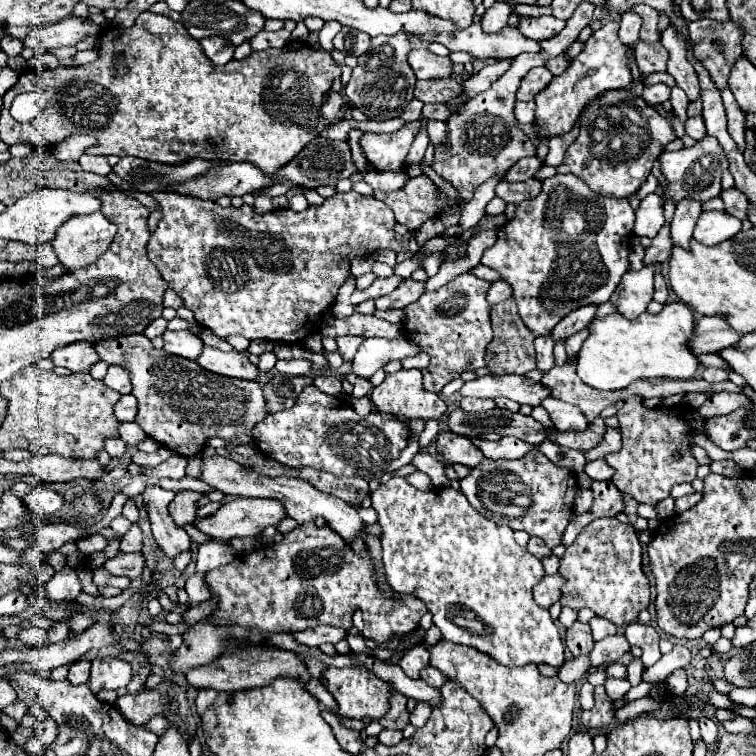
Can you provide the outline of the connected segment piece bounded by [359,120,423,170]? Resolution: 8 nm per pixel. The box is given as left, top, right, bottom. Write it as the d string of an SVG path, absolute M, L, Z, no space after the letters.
M409 122L401 130L391 134L365 132L359 140L367 162L375 170L405 170L405 158L413 144L413 138L419 134L423 122Z

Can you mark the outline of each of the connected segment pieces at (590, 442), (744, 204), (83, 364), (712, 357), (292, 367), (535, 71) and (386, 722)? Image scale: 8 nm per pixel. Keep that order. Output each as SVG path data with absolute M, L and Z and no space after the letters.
M595 418L583 432L557 432L553 440L561 446L587 452L595 448L603 440L603 436L605 436L605 422L603 418Z
M723 190L721 192L721 198L725 202L725 212L729 212L731 216L739 218L741 222L743 220L749 220L749 214L747 214L747 208L749 208L749 202L747 198L743 196L743 192L739 190Z
M87 342L67 344L63 348L57 348L51 354L51 360L55 366L65 366L73 372L87 372L89 366L99 360L95 348L91 348L91 346L93 344L87 344Z
M715 352L715 354L699 354L699 360L701 360L701 364L705 366L705 368L709 368L709 366L713 366L713 368L723 368L723 370L727 370L727 372L733 372L733 368Z
M277 360L275 368L287 376L307 376L311 372L309 360Z
M537 66L531 68L531 72L527 72L527 76L521 80L521 86L517 90L517 100L533 100L533 96L537 92L541 92L549 82L551 82L551 72L547 72L547 68Z
M389 684L391 688L391 708L387 712L387 716L383 716L379 722L383 728L397 728L403 730L409 724L409 710L407 710L407 696L401 696L401 692L395 690L393 684Z

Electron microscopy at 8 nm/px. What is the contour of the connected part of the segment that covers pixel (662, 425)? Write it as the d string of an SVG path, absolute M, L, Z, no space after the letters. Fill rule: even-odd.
M633 396L617 412L617 420L621 424L623 448L615 454L607 454L605 462L615 468L611 482L621 492L631 494L637 502L657 504L659 500L669 496L669 492L675 484L695 480L699 462L689 452L691 440L687 434L691 432L691 428L685 422L679 408L675 408L675 410L663 410L663 408L645 410L641 406L641 398ZM675 452L681 452L679 460L673 456Z

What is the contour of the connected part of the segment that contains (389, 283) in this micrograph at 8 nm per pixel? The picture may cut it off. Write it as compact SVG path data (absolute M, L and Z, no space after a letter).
M395 274L389 276L389 278L375 278L375 282L373 282L367 290L363 290L363 292L355 290L353 296L351 296L351 302L353 302L353 304L359 304L359 302L363 302L363 300L367 300L367 298L385 296L385 294L393 292L393 288L397 288L401 282L403 282L403 278L401 278L401 276L395 276Z

